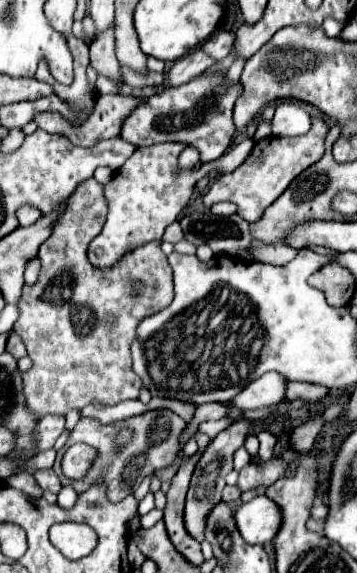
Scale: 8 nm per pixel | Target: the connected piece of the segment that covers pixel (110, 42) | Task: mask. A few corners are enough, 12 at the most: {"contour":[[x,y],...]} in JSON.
{"contour":[[114,31],[96,35],[90,65],[124,87]]}

